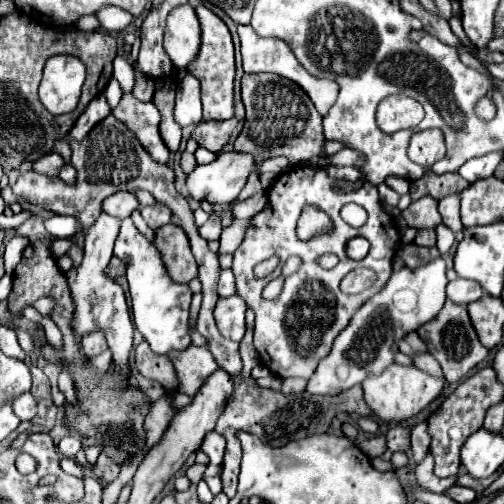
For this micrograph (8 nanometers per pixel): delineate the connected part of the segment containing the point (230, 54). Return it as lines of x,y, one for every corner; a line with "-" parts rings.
206,6
196,8
196,16
202,28
202,42
196,58
188,64
186,72
196,76
202,84
202,120
228,120
234,116
232,92
234,92
234,44
228,26

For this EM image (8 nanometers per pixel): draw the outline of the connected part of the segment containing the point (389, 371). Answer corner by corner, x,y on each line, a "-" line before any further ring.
392,364
388,366
380,376
370,376
362,382
364,388
364,400
368,408
384,422
406,422
408,418
420,414
424,408
428,408
444,388
442,380
436,380
434,376
428,376
426,372
420,372
416,366
400,366

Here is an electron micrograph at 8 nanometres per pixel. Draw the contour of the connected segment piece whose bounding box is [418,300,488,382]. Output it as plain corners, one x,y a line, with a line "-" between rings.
446,300
440,314
434,320
430,320
428,324
424,324
418,330
418,334
428,344
428,352
440,362
446,382
460,382
474,366
478,366
488,356
488,350
480,344
472,324
470,324
466,308
460,304
452,304
450,300

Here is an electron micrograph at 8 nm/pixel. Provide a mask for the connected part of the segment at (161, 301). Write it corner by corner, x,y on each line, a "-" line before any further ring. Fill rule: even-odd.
124,218
120,224
120,232
114,244
114,256
122,256
128,260
126,278
130,282
130,296
132,296
132,316
134,326
144,330
144,338
156,354
168,354
170,350
184,350
190,346
188,336
188,310
192,292
188,286
172,282
168,276
160,254
156,254
150,240
146,240
130,218

